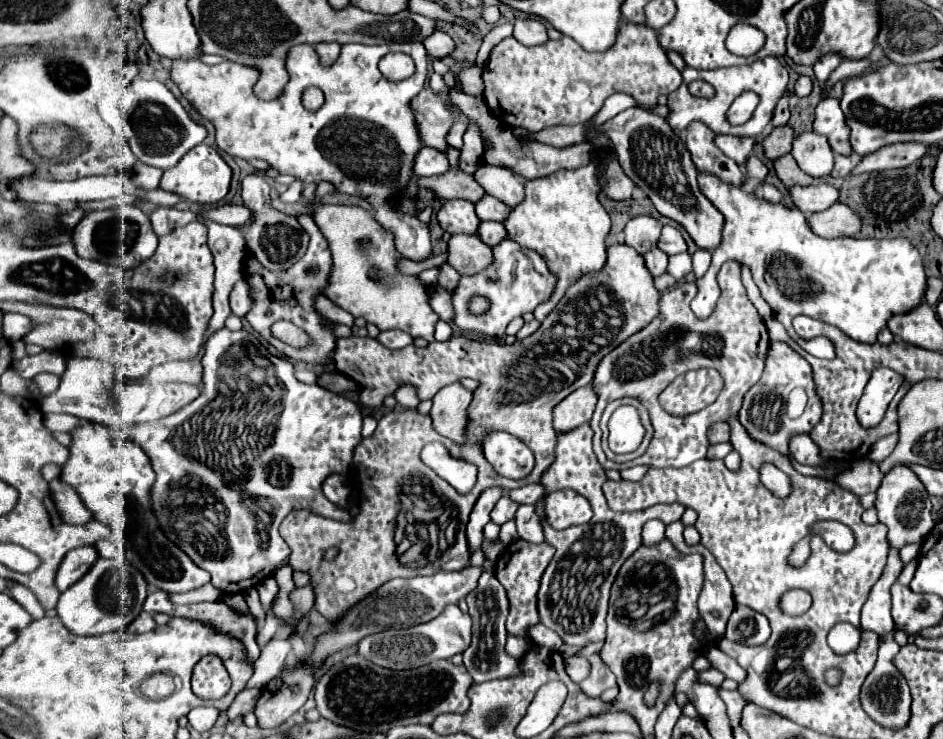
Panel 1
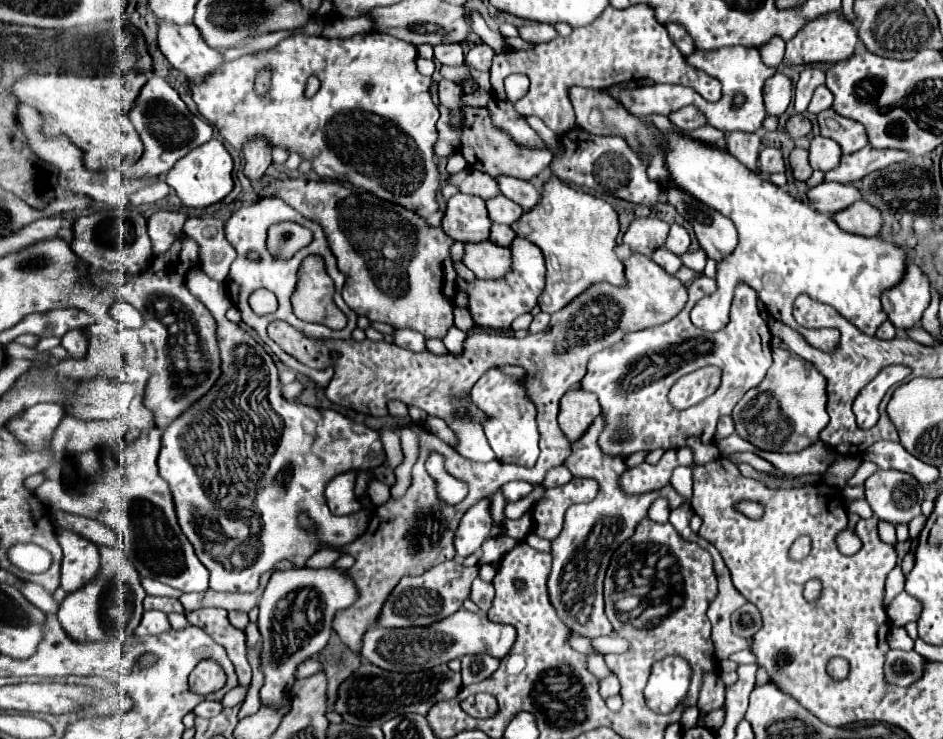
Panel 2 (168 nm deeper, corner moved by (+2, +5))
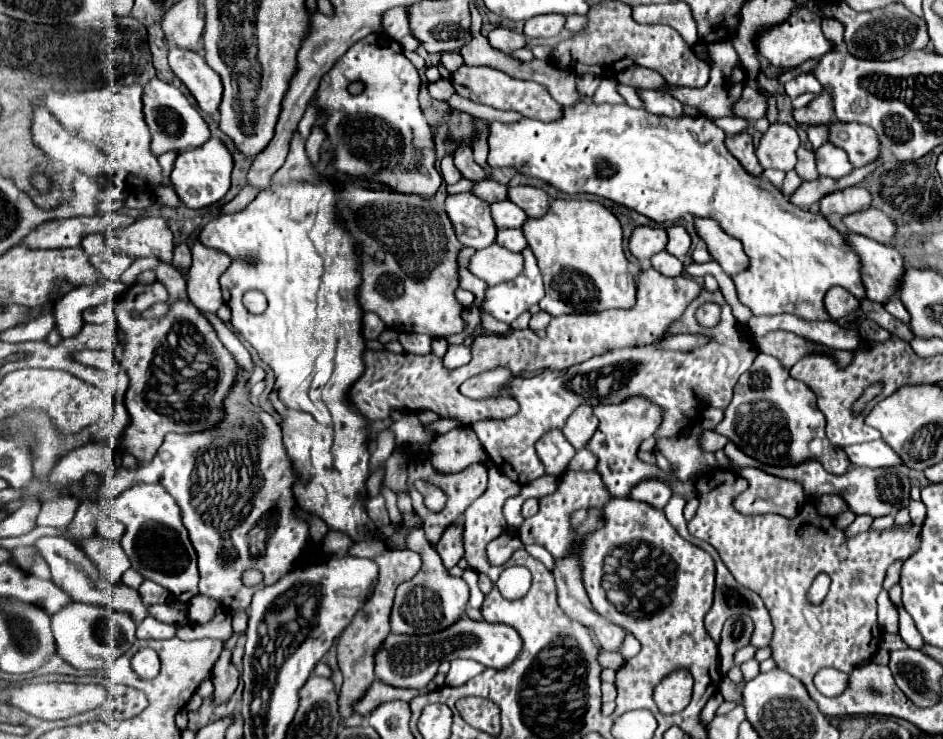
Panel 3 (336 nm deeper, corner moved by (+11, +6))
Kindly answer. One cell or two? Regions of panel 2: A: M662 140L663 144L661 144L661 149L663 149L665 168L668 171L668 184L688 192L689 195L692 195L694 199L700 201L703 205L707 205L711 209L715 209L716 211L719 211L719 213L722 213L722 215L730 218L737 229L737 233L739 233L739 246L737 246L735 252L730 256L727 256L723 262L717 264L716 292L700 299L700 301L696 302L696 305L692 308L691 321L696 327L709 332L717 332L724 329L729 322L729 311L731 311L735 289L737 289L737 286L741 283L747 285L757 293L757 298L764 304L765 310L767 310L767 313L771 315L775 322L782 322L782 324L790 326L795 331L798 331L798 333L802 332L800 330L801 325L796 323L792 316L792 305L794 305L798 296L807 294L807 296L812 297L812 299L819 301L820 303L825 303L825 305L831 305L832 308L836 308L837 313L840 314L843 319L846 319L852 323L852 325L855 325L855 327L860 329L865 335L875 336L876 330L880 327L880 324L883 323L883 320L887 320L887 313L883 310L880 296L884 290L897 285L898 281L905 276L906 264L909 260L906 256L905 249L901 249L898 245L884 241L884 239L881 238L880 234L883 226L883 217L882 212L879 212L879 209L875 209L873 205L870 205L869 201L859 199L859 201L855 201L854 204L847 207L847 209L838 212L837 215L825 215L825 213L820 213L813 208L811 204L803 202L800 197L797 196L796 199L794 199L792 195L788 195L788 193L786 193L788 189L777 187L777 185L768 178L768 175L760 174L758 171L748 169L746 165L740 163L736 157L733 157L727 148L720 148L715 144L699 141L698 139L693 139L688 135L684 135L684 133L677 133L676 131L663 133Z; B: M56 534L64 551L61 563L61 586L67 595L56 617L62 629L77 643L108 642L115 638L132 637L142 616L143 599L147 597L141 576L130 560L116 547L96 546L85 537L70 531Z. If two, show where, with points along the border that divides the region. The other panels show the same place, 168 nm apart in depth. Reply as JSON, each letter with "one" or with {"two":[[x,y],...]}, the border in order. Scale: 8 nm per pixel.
{"A":{"two":[[833,216],[833,220],[844,230],[865,236],[879,236]]},"B":{"two":[[98,546],[100,567],[97,574],[90,582],[67,594]]}}

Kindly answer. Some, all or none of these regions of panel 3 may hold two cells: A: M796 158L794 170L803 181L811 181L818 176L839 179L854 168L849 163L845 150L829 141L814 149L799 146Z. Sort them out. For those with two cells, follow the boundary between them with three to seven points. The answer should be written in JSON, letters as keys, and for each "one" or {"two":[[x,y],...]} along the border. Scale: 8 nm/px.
{"A":{"two":[[814,149],[816,171],[820,175]]}}

